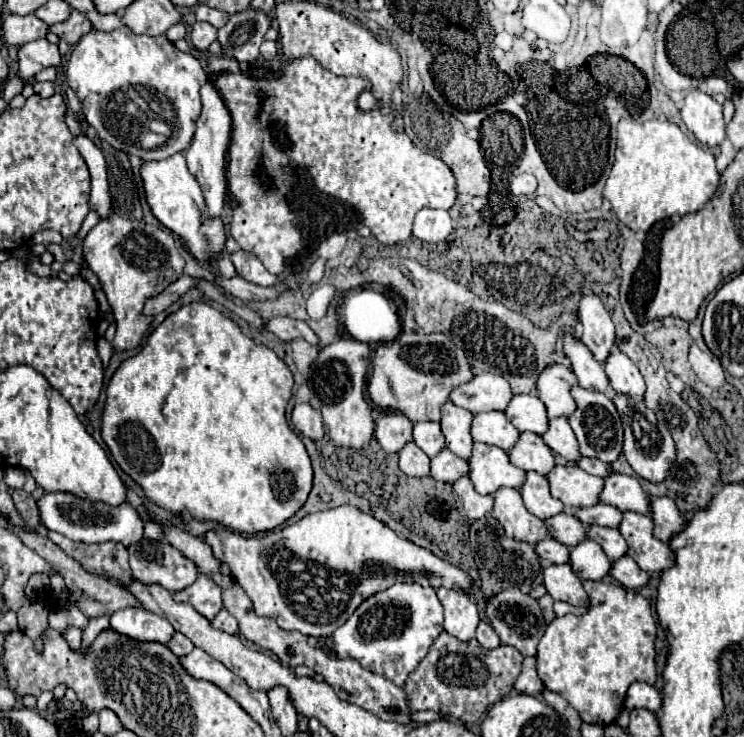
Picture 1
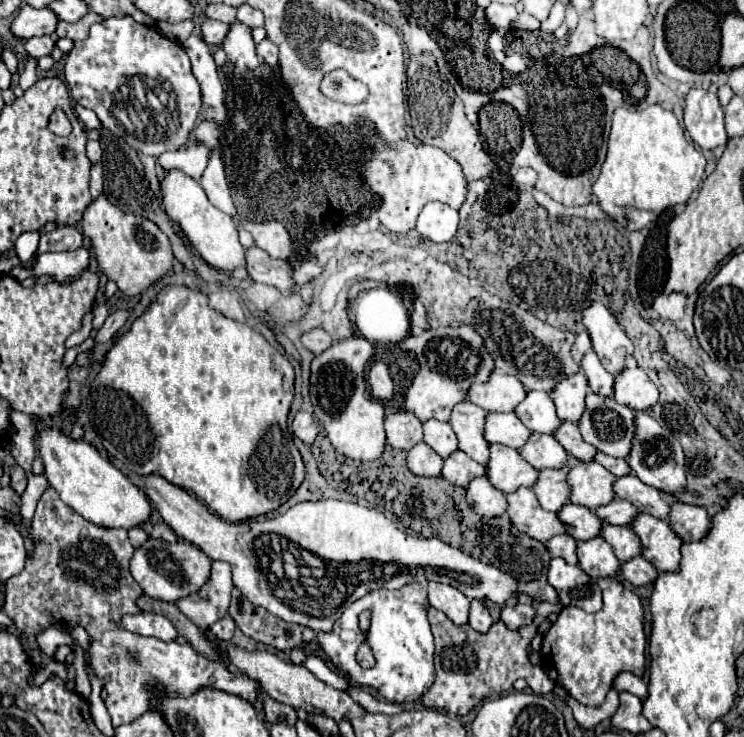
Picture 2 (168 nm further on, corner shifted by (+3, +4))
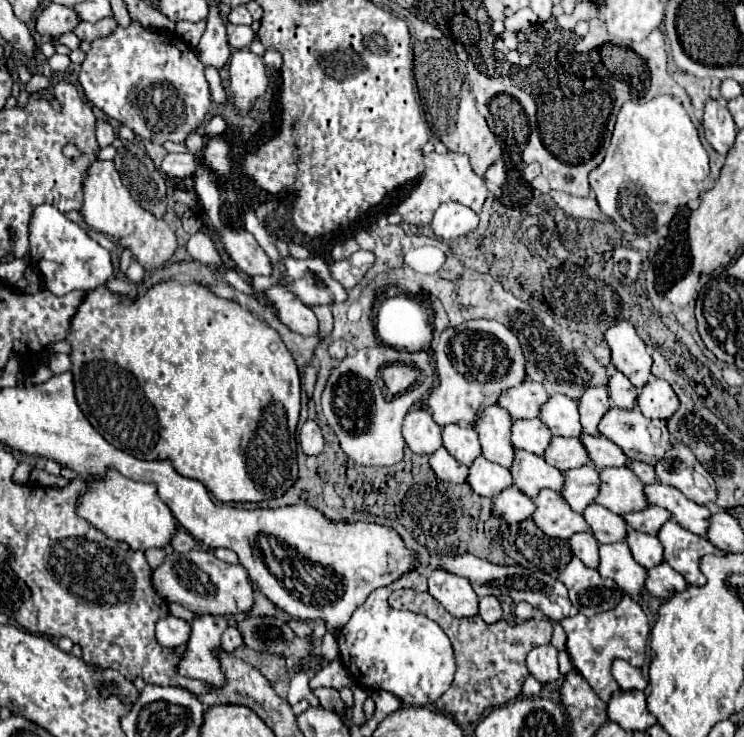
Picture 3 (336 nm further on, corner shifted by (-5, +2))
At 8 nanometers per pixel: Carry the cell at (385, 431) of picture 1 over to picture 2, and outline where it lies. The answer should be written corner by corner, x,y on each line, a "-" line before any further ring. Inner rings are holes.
406,410
388,414
384,420
384,430
388,444
398,450
408,450
412,444
418,444
422,440
422,422

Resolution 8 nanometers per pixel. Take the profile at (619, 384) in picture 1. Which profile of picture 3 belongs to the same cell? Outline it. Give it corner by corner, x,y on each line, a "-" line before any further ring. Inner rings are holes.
650,378
650,382
640,390
638,408
646,418
668,420
674,416
678,406
678,396
666,380

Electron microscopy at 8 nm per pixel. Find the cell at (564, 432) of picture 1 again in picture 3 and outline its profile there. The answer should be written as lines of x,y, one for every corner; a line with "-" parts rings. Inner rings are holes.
582,434
580,438
582,438
582,442
588,450
590,460
596,464
598,470
610,468
610,466
628,466
630,458
612,440
604,438
604,436
592,438
592,436
586,436
586,434

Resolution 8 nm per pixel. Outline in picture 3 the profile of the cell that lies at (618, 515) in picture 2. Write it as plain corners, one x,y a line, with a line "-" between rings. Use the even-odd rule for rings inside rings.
648,506
642,512
632,512
626,514
624,520
628,522
630,528
646,534
658,534
658,530
664,526
664,522
672,520
672,514
660,506

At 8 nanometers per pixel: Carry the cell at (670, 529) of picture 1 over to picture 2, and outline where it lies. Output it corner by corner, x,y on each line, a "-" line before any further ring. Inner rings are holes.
670,502
670,518
668,526
682,540
700,540
704,532
708,532
710,516
700,506
690,506
682,502

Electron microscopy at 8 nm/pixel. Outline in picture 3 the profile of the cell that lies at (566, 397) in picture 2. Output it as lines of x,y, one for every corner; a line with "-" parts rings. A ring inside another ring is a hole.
596,386
588,388
582,398
578,400
578,410
580,410
580,422
582,422
582,432
590,436
600,436
598,422
602,416
610,410
610,396
606,386

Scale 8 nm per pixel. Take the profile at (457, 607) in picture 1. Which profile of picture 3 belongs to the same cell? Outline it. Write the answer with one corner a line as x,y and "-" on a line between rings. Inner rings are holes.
436,568
428,576
428,592
456,618
470,618
478,614
478,596
468,578

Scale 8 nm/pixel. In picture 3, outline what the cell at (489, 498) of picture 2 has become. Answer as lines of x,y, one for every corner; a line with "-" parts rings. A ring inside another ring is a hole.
516,486
512,490
504,490
494,498
496,512
508,522
508,524
518,524
526,518
530,518
536,510
536,504
522,494

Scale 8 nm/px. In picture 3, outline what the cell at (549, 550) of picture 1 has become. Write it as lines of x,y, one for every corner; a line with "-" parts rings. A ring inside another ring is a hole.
580,532
570,538
572,554
578,556
588,568
598,568
600,556
598,556
598,540
594,538
592,532

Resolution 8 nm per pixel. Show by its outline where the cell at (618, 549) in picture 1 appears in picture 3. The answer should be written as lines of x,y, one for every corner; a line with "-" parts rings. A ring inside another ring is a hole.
628,530
628,538
626,538
634,560
644,566
646,570
650,570
652,566
658,566
664,560
664,546
658,540
658,536
652,534
644,534
644,532
636,532
636,530

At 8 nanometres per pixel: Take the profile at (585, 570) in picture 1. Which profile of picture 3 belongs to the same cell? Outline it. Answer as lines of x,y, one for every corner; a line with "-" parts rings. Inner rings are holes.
626,542
600,546
598,572
602,578
616,580
622,586
622,590
634,600
638,600
638,596
644,592
648,572
632,558
632,552

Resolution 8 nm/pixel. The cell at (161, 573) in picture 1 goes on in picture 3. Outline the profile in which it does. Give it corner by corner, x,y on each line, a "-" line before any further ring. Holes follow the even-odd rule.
210,550
168,554
164,564
152,572
152,584
164,600
176,602
194,614
234,616
240,612
250,612
254,604
254,588
244,566
222,562

